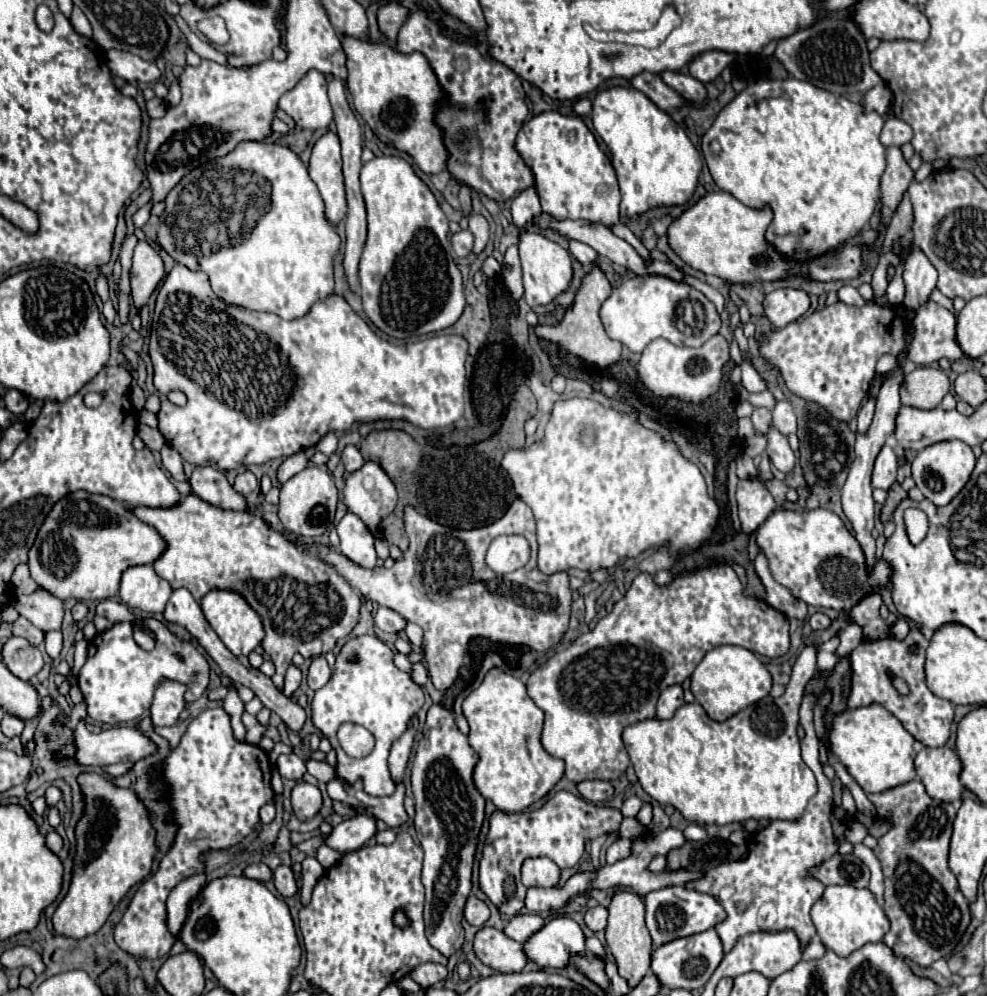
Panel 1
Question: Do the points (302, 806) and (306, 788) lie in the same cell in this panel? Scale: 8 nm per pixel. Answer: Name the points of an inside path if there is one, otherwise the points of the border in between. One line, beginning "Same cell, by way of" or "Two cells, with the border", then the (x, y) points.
Same cell, by way of (304, 799)

